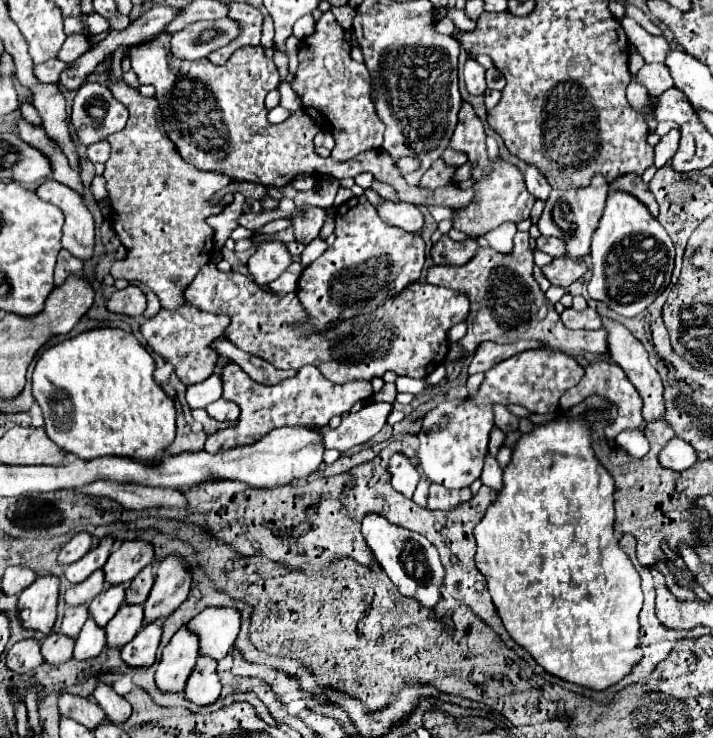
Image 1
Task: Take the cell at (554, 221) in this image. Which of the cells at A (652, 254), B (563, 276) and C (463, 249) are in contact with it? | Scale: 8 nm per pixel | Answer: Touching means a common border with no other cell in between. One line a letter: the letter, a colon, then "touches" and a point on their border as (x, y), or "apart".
A: touches (599, 221)
B: touches (572, 257)
C: apart

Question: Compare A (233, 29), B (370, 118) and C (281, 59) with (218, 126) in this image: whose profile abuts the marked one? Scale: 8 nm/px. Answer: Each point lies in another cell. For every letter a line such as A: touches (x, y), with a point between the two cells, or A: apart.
A: touches (181, 58)
B: touches (355, 156)
C: touches (277, 69)

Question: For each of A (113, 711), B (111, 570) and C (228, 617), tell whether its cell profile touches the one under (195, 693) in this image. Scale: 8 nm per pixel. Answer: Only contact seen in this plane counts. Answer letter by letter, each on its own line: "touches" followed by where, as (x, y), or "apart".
A: apart
B: apart
C: touches (209, 657)

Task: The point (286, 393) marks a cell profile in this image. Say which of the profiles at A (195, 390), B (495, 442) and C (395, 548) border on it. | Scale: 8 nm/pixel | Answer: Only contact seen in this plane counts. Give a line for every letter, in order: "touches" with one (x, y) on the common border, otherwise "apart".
A: touches (221, 385)
B: apart
C: apart

